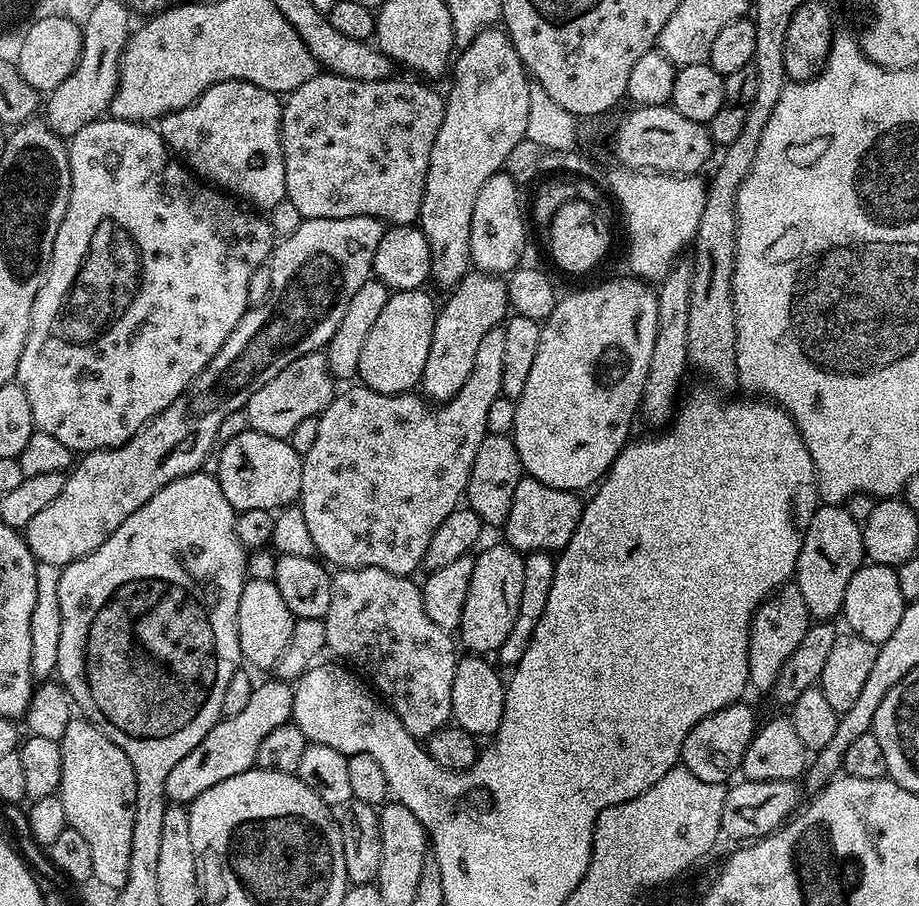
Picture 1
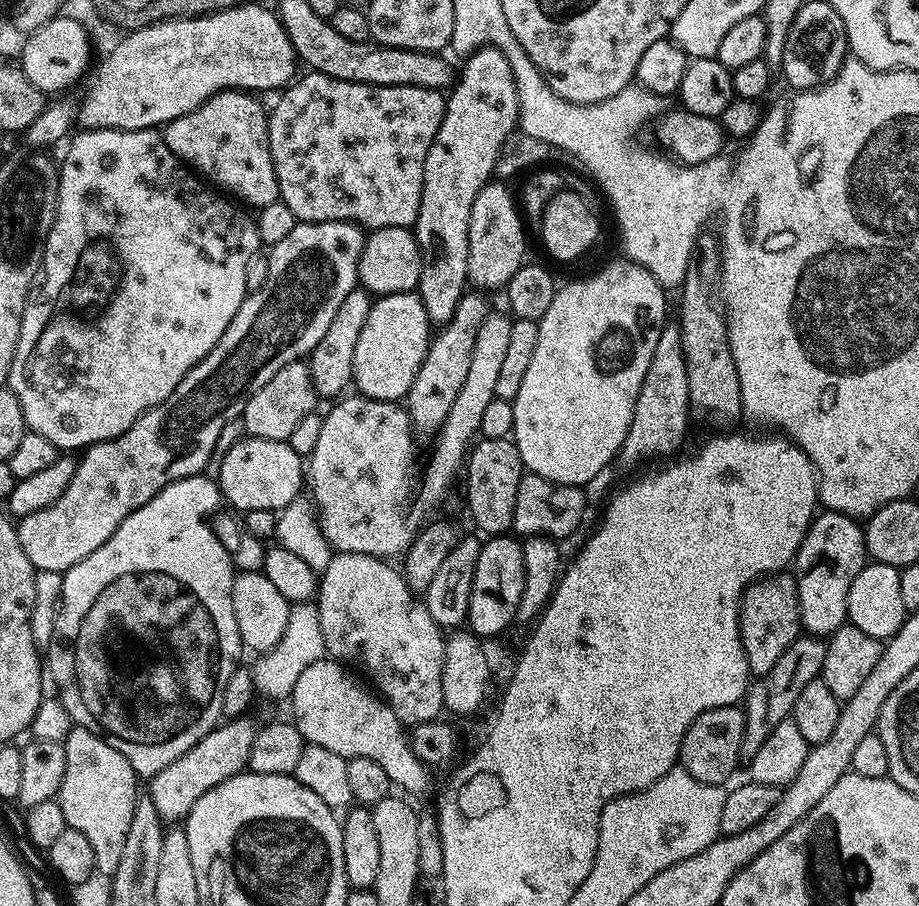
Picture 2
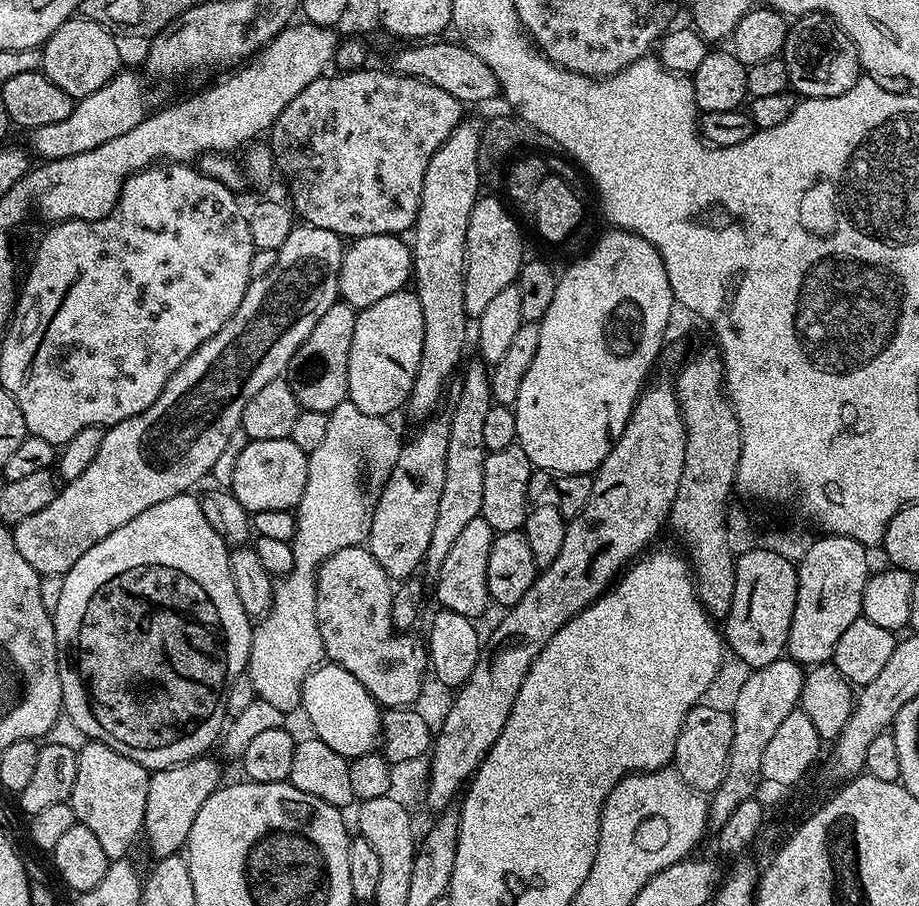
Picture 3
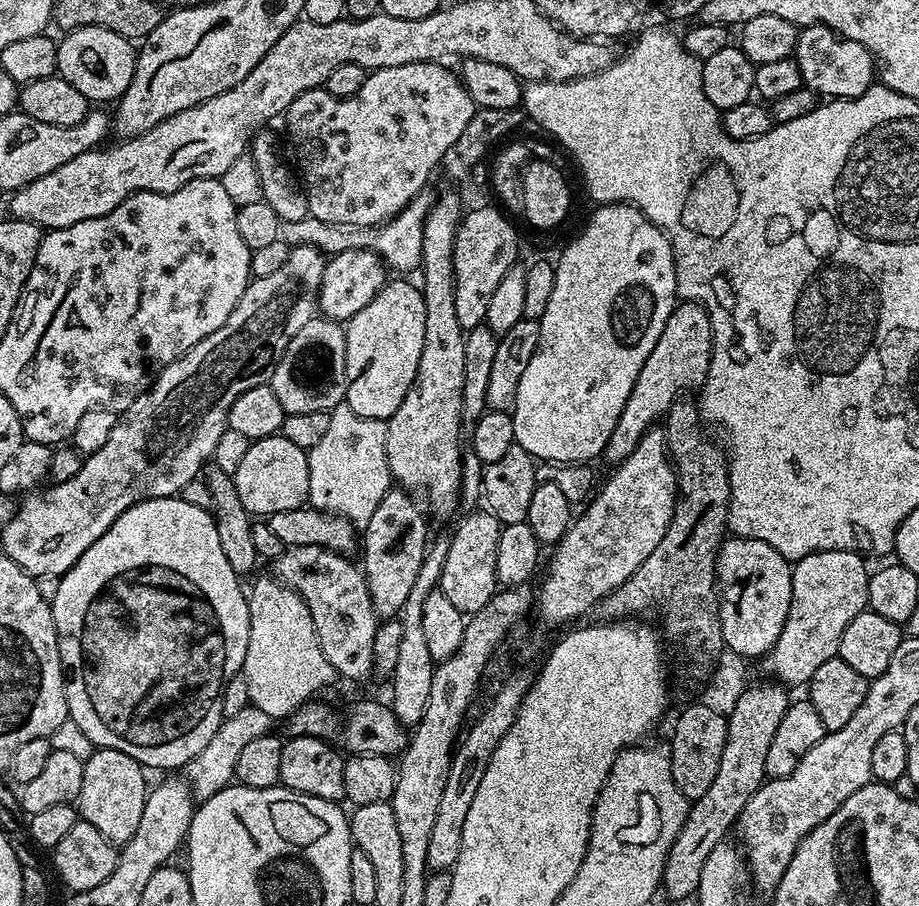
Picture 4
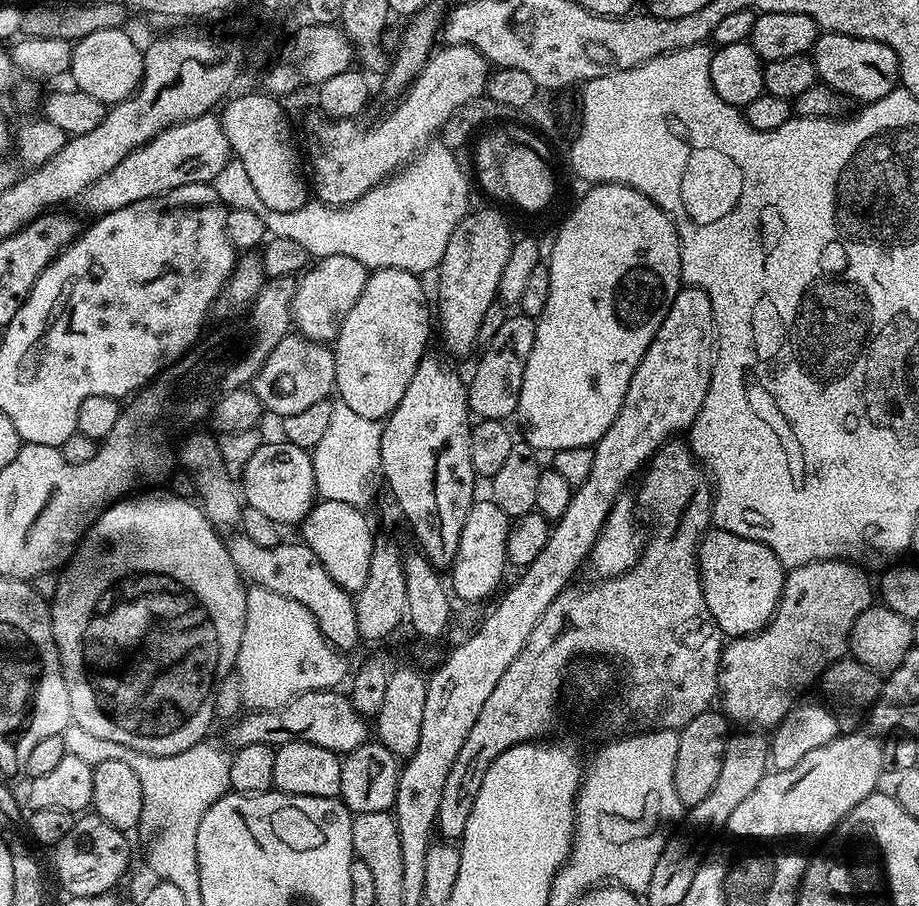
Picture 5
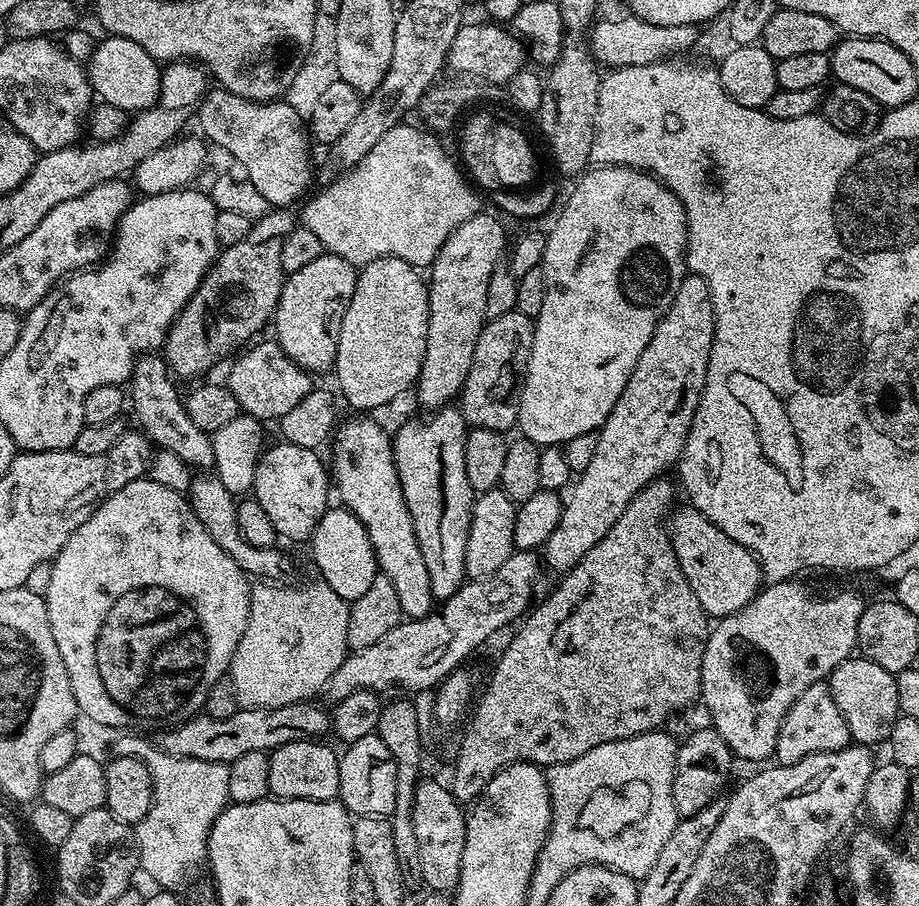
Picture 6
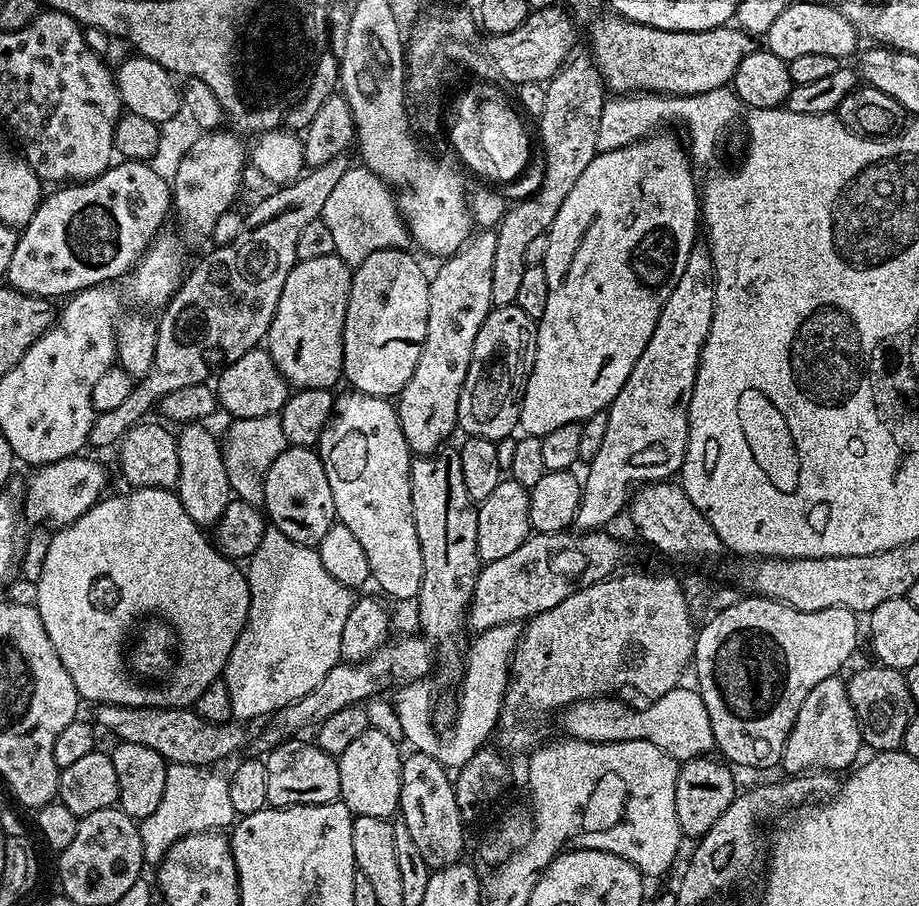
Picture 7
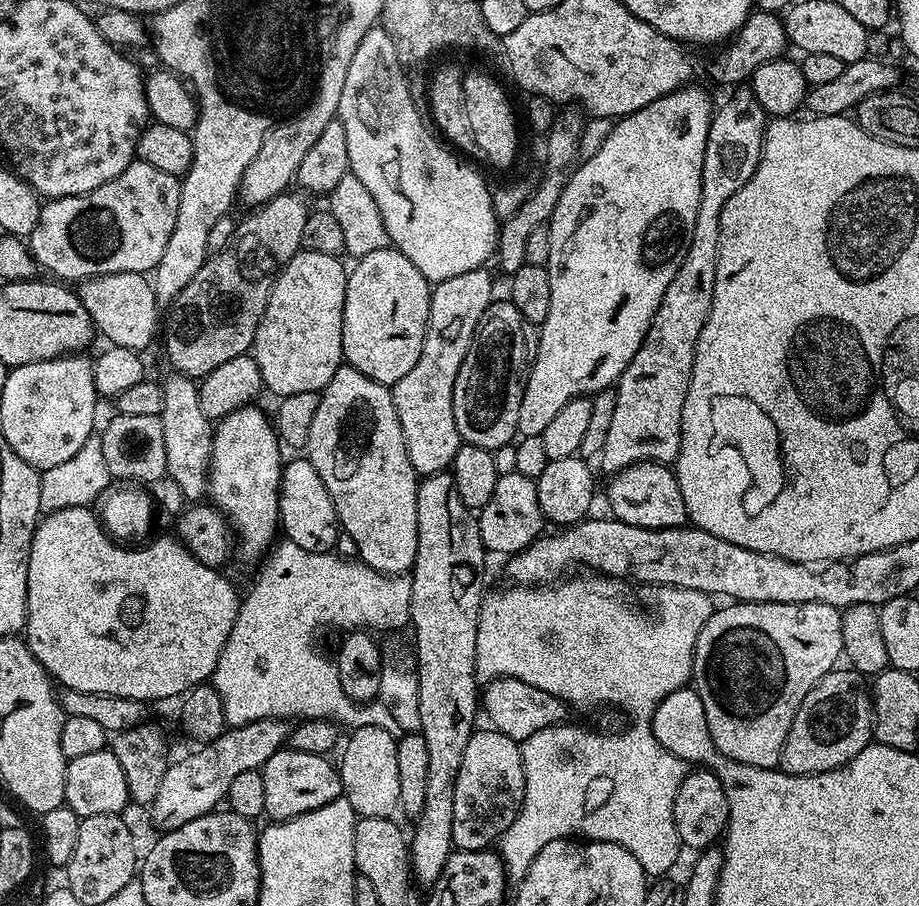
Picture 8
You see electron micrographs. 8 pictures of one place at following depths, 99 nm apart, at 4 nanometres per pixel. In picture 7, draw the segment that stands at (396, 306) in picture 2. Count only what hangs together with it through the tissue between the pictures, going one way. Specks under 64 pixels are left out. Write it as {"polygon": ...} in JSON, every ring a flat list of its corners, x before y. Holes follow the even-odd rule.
{"polygon":[[387,248,378,250,370,254,361,264,355,265,352,274,352,285,350,286,350,298,348,299,348,309,344,319,344,375,345,381,349,380,351,387,362,394,371,396,383,396,385,398,395,398,400,395,400,391,410,382,410,374,414,374,414,366,418,366,418,354,422,354,422,346,426,338,426,322,428,321,428,281,429,273,424,273,424,268,411,256,411,251,402,248]]}

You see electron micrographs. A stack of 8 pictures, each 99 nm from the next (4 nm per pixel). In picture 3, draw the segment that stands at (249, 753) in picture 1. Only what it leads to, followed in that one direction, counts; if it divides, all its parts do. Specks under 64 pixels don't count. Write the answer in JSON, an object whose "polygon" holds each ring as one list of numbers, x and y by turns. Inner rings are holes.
{"polygon":[[208,754,198,756,184,764,162,768,149,775,144,832,152,843,153,857,177,855,187,845,194,818,198,818,198,810,202,810,202,802,206,802,206,798,210,798,210,794,221,787,220,764,210,757]]}

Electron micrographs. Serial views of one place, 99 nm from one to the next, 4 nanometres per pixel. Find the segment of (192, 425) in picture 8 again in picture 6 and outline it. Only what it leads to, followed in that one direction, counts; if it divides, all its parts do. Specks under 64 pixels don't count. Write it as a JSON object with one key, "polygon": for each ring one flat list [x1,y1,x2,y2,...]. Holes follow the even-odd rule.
{"polygon":[[200,474,193,479,190,503,192,513,198,518,198,522,206,526,206,534,210,534,210,538,214,538,214,542,218,542,218,546,222,546,222,550,226,550,226,554,234,558,234,562,244,571,245,576,249,578,257,576,255,579,260,582,276,582,281,579,280,575,288,564,287,558,279,552,279,547,259,548,246,542,246,538,240,533,236,517,237,501,234,495,222,486,222,482,215,474]]}

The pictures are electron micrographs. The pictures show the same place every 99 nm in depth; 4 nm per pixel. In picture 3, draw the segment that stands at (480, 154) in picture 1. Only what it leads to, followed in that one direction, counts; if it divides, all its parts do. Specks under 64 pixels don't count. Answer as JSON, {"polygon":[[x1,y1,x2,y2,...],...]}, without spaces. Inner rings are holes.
{"polygon":[[468,118,461,119,450,138,446,138,434,158,430,158,430,166,426,166,420,209,414,225,416,237,410,240,414,291,420,299,424,323,422,358,412,387,413,401,432,399,464,352,464,335,468,332,470,317,464,308,462,261,466,258,466,226,470,226,470,210,474,210,482,192,482,169,478,162,481,143,481,125]]}

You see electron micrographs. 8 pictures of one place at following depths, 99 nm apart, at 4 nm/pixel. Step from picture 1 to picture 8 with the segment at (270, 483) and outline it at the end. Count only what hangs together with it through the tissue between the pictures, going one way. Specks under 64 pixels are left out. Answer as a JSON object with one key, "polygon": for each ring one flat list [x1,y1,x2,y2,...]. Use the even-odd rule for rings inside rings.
{"polygon":[[306,458,292,460,283,465,280,474,280,528,294,546,311,552,330,552,337,547,342,535,336,507,322,482,318,470]]}

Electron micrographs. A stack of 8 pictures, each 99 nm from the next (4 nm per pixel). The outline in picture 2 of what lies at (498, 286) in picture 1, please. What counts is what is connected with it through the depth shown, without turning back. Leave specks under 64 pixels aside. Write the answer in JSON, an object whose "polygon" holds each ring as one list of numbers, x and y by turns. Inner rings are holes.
{"polygon":[[465,294,461,297,452,321,443,327,441,331,443,333,437,340,435,337,429,343,422,366,408,391,406,397,408,419,419,434,434,434,443,429,454,406,454,398,458,398,458,390,462,390,466,382,466,373,470,370,478,330,490,311,490,305,480,297,483,295,472,295,476,296]]}

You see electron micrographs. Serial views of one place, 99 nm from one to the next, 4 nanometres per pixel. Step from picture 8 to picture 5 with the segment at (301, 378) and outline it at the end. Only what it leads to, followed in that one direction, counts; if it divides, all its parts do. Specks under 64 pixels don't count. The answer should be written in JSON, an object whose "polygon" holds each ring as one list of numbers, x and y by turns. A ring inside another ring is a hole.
{"polygon":[[319,257,296,280,296,296,292,299,292,322,295,331,318,344,335,341,346,314,350,314,354,302,358,302,369,275,369,269,364,268,362,262,357,262,355,258]]}

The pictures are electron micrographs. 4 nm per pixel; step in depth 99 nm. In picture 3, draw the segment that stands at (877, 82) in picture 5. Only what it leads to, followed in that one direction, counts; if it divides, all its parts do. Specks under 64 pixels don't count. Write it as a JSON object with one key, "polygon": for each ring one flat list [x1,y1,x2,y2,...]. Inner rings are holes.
{"polygon":[[822,12,801,16,789,27,782,59,786,62,791,91,804,98,821,100,841,96,853,88,862,76,854,42,850,42,850,38,832,21,832,17]]}

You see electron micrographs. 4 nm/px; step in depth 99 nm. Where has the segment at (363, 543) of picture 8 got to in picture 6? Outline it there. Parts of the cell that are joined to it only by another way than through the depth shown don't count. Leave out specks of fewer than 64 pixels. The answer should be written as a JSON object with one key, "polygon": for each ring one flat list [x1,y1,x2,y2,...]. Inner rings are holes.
{"polygon":[[348,420,337,427,331,448,330,476,335,491,336,488,340,491,339,503,357,516,369,535,379,575,390,578,398,594,401,613,409,620,421,620,430,615,434,610,430,574,414,534,406,498,402,498,402,486,394,466,392,436,372,420]]}

